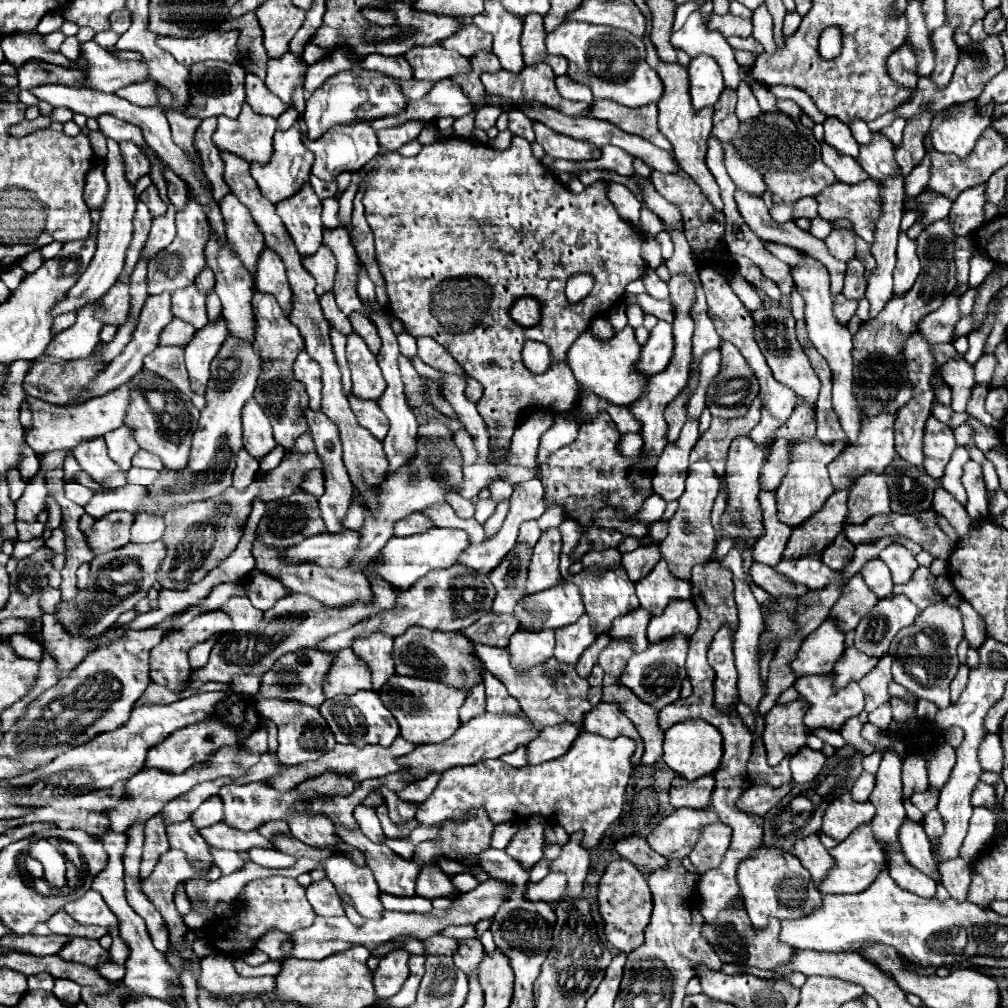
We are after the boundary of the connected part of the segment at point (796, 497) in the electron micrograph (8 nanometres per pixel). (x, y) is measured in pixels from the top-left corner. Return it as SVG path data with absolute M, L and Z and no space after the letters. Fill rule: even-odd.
M806 439L806 441L796 441L790 445L792 447L792 461L788 465L788 475L782 479L780 487L776 489L776 503L778 503L778 517L782 523L788 527L798 527L806 519L810 519L814 513L822 509L826 499L834 493L834 487L828 477L828 463L834 461L842 451L844 443L820 443L818 439Z

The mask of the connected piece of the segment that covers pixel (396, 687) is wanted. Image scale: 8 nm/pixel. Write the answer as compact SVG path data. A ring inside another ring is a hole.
M392 675L392 679L388 679L386 687L380 691L380 699L396 717L400 725L400 735L414 745L424 745L442 743L444 739L450 739L456 733L456 729L460 727L458 709L462 707L466 693L442 685L438 681Z

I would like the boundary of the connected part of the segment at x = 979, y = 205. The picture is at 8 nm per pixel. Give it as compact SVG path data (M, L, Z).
M984 183L960 193L946 219L954 219L952 229L956 235L972 235L980 229L984 223Z

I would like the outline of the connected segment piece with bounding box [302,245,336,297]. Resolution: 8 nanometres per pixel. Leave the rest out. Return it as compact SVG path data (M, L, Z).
M322 245L320 251L316 251L316 255L302 259L302 265L316 279L318 297L322 297L324 293L332 293L334 275L336 275L336 259L326 245Z

